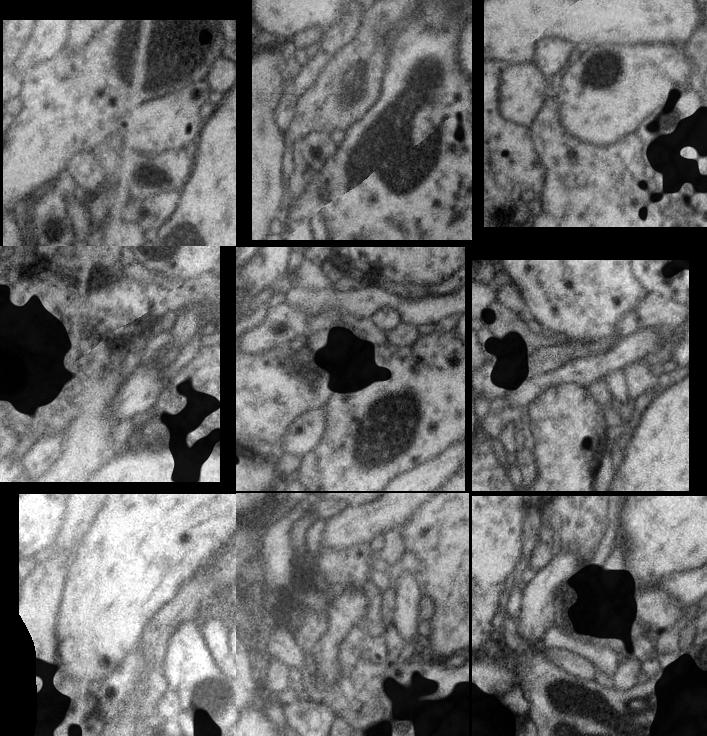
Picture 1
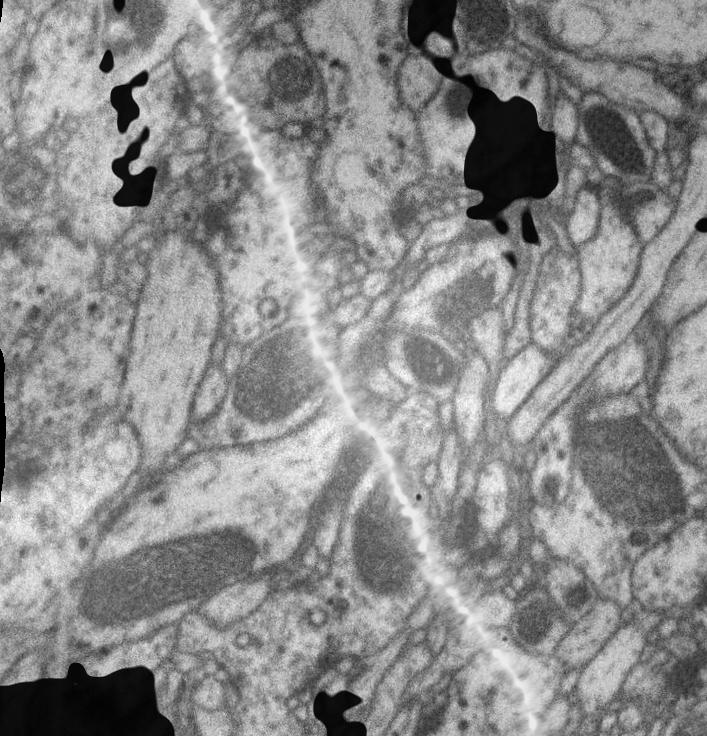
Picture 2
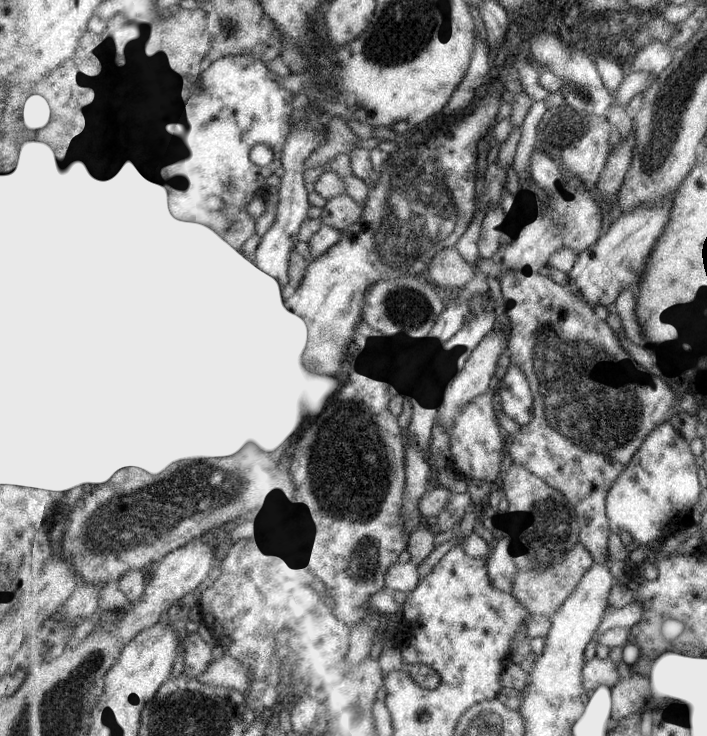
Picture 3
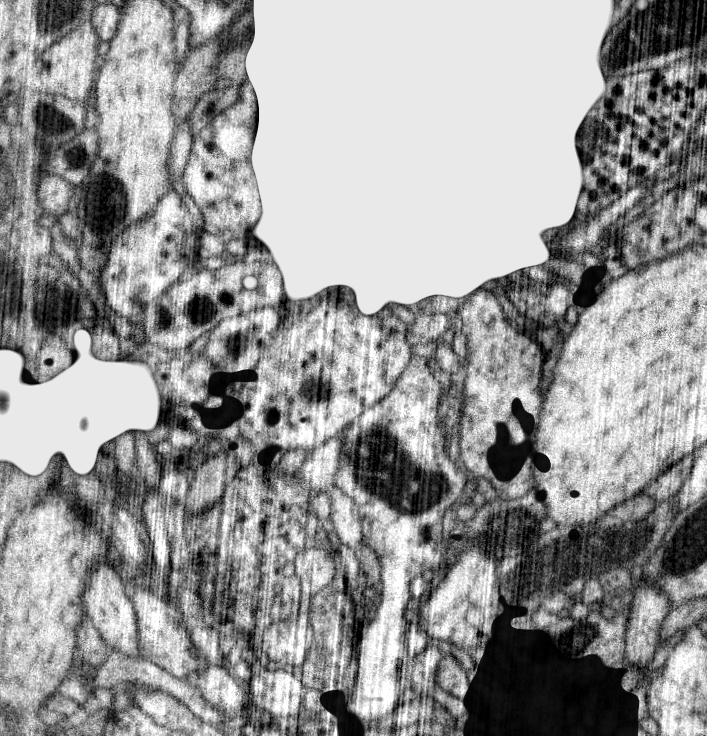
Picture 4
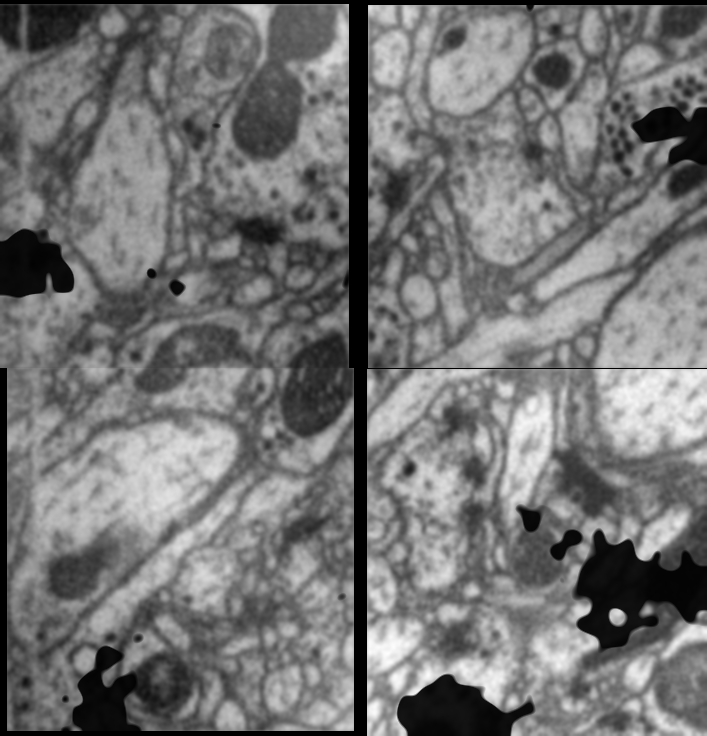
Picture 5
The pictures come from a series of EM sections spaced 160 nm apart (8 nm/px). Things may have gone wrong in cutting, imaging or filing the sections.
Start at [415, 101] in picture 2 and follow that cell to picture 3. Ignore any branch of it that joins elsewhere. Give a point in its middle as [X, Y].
[351, 12]

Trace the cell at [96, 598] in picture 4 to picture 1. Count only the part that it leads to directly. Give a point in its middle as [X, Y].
[213, 700]

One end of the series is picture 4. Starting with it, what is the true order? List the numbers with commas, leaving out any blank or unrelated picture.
4, 1, 5, 2, 3

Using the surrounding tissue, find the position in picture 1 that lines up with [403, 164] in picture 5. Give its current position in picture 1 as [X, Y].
[514, 192]

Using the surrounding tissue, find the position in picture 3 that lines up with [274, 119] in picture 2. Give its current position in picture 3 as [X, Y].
[217, 65]

